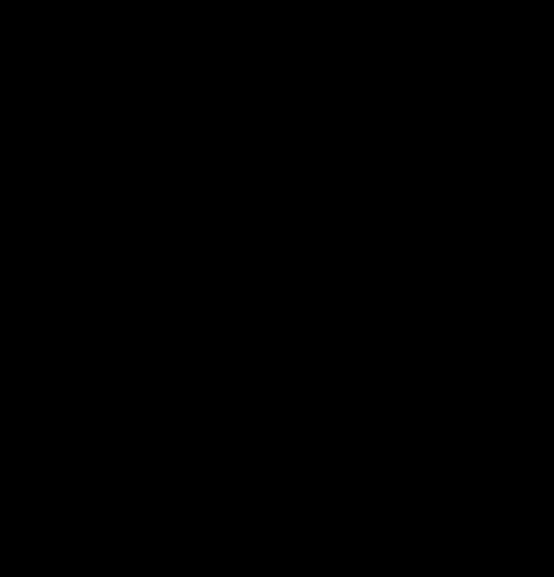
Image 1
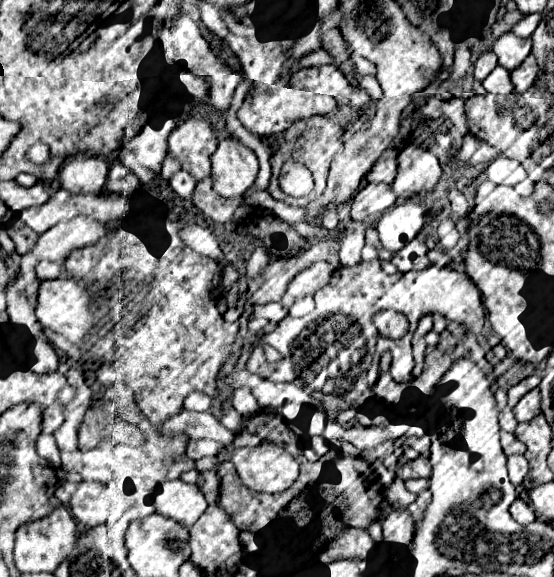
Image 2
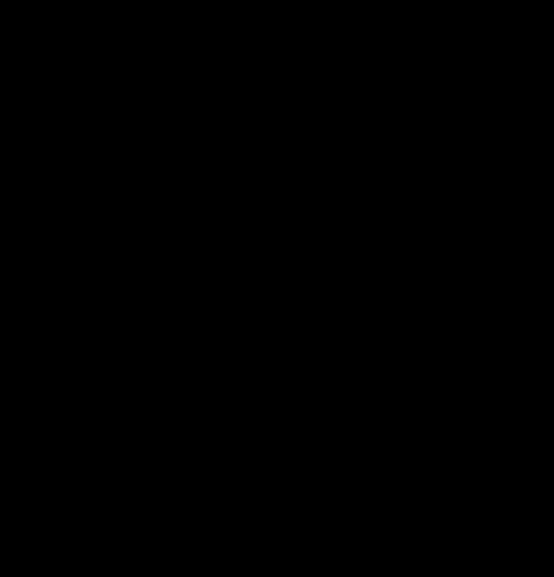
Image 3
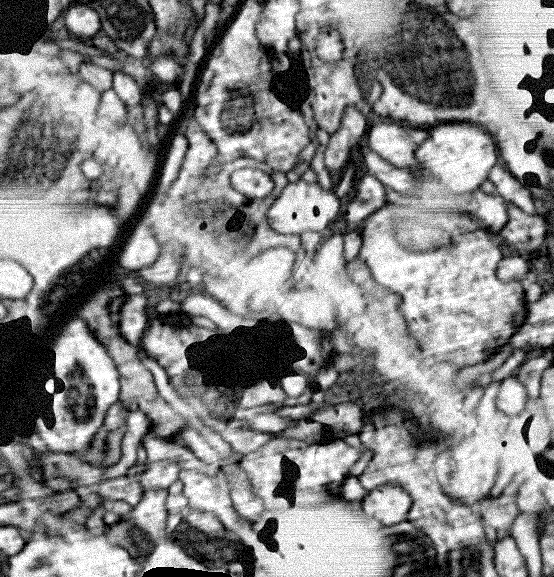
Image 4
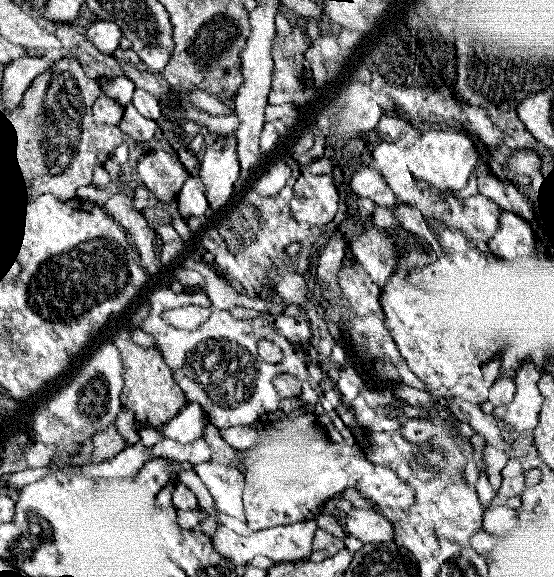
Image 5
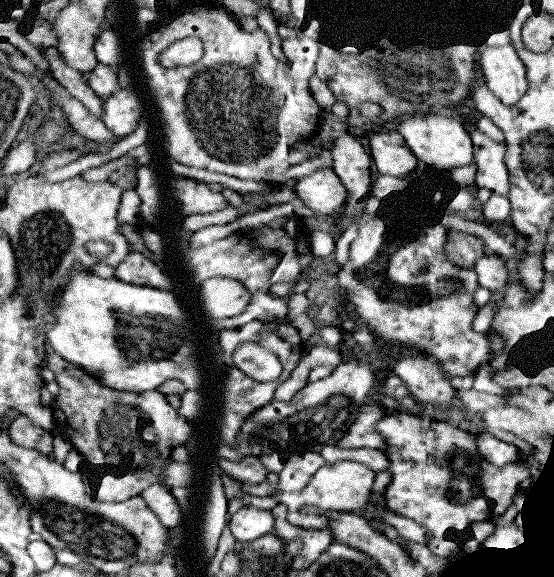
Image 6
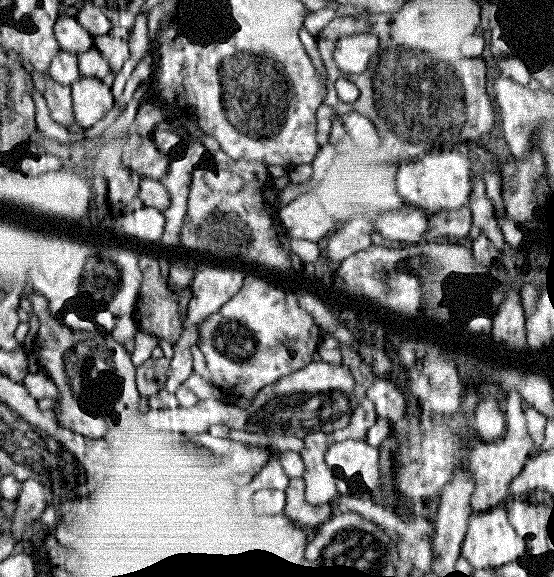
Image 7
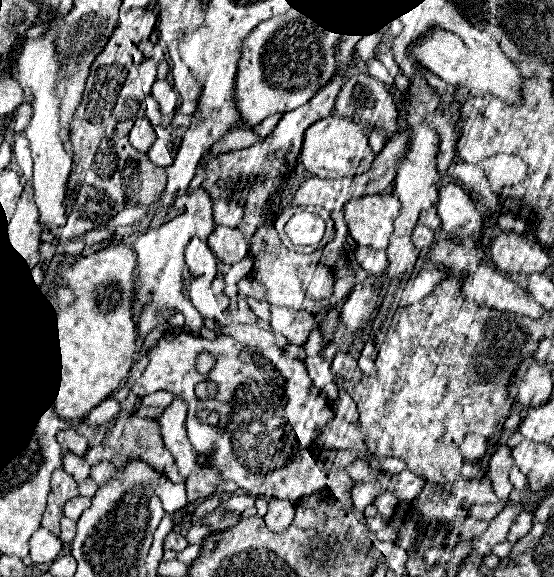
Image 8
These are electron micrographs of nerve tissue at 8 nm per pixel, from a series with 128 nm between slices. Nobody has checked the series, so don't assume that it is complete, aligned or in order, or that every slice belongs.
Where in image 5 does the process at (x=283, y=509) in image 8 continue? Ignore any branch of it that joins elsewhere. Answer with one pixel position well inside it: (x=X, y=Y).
(x=225, y=483)

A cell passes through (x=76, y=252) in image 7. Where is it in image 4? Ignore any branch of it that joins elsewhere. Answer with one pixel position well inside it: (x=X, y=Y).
(x=69, y=376)

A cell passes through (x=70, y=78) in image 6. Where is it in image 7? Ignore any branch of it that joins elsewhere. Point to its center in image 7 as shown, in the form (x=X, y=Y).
(x=59, y=99)

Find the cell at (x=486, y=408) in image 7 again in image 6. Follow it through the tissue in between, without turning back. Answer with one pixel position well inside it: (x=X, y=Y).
(x=499, y=452)

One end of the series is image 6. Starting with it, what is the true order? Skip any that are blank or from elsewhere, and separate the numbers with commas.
6, 7, 4, 5, 2, 8

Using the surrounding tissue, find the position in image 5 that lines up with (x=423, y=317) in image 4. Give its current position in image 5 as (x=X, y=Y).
(x=428, y=350)

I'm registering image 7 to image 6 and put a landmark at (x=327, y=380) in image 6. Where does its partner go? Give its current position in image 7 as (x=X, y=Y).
(x=336, y=357)

